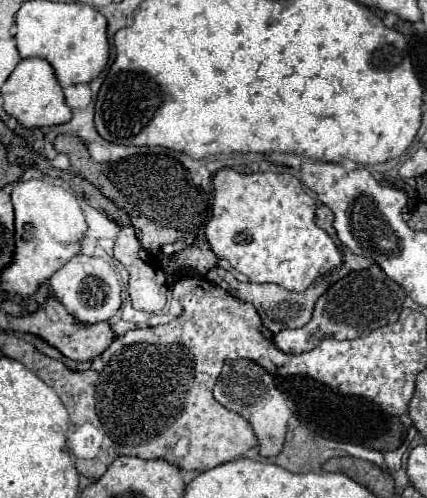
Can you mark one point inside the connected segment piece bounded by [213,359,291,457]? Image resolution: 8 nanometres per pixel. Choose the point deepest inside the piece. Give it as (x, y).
(243, 386)

